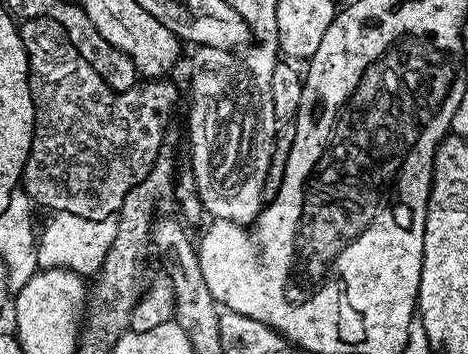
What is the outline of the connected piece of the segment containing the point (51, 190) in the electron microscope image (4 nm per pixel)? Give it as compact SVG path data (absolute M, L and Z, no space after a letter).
M47 17L29 19L19 25L19 34L27 52L27 78L29 79L29 91L33 99L33 107L35 108L35 134L31 144L31 153L28 155L23 168L22 192L28 193L36 206L44 205L45 208L51 209L47 211L54 211L55 213L68 213L93 221L97 220L98 216L118 214L121 203L125 203L125 195L129 195L129 191L133 191L133 187L137 187L137 183L141 183L145 179L145 175L149 175L149 171L155 166L159 148L165 144L163 132L167 129L167 120L171 117L171 108L179 101L178 87L171 82L171 79L147 79L134 85L131 90L124 93L115 93L106 85L101 75L97 71L93 71L93 67L81 57L78 44L73 40L68 26L64 25L63 22L55 22Z

